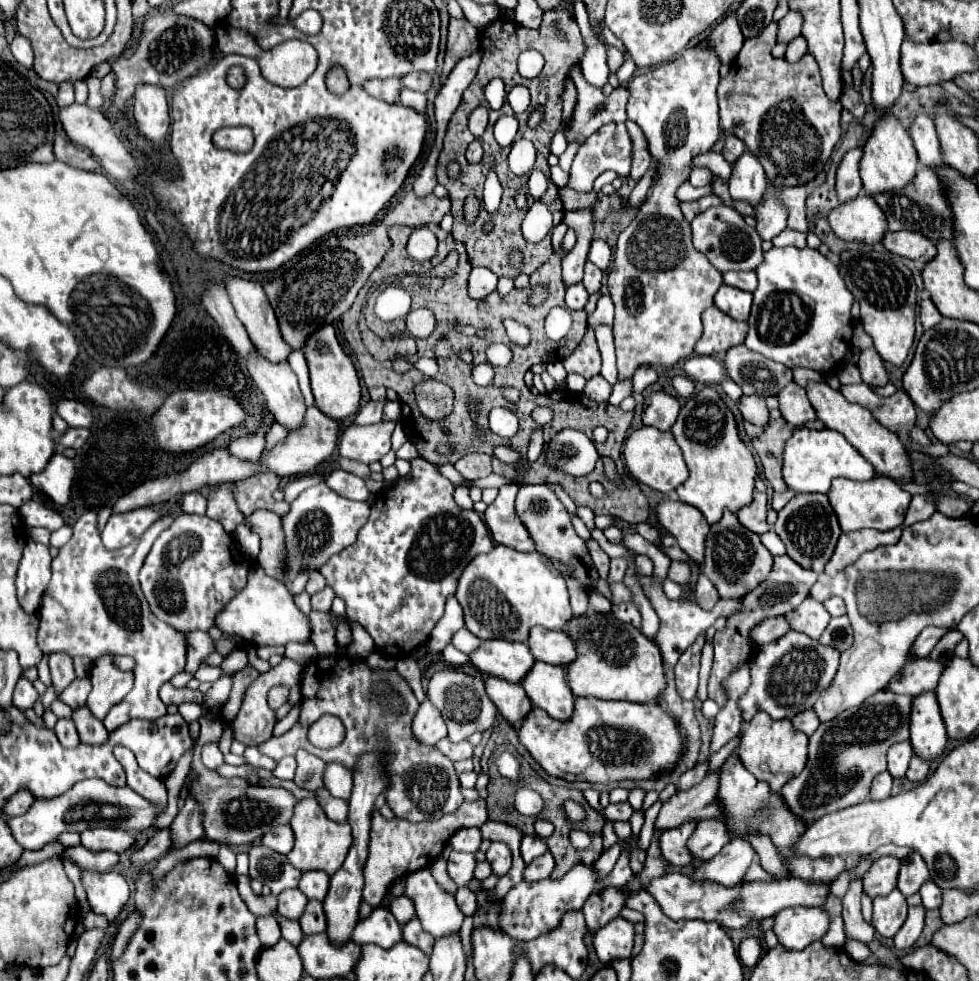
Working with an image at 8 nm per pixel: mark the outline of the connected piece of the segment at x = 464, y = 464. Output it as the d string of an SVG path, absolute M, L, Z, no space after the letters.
M468 453L462 459L454 463L454 467L466 477L466 479L480 479L488 477L492 473L492 457L484 453Z

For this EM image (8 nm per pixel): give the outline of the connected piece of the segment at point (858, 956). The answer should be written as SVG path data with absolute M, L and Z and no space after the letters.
M853 939L846 942L845 951L858 962L864 962L871 955L871 951L866 944Z

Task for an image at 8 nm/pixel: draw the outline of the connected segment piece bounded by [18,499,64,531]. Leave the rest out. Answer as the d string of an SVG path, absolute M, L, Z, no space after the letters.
M30 499L30 503L24 503L18 511L20 511L22 521L32 527L46 527L50 531L56 531L64 525L64 519L56 511L44 507L42 503L38 503L34 499Z

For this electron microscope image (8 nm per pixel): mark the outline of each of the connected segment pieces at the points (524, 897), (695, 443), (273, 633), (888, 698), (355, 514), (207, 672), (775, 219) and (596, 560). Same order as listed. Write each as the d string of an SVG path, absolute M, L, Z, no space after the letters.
M574 865L562 879L552 881L520 881L508 891L498 913L498 925L512 939L536 939L542 933L550 933L560 925L566 911L580 911L586 899L594 893L594 871L592 865Z
M700 387L682 407L672 433L690 471L690 477L676 489L682 503L696 507L710 525L718 523L726 509L738 513L742 507L752 503L754 481L758 473L756 461L748 447L740 441L734 415L724 405L716 389Z
M258 563L250 565L250 575L246 587L226 603L226 607L216 615L216 627L222 633L240 635L248 643L256 645L286 645L290 641L310 641L310 623L308 617L296 607L290 591L278 579L270 579L258 567Z
M888 689L874 693L862 705L842 711L838 719L820 723L810 737L804 771L782 787L784 801L802 819L814 821L822 815L858 805L868 799L872 779L886 771L886 751L910 737L910 695L896 695Z
M326 483L300 493L290 503L290 511L282 517L282 529L286 537L286 563L290 563L290 575L312 569L318 571L318 567L322 567L322 563L326 563L332 555L350 547L368 515L370 507L366 503L336 495Z
M202 665L196 673L194 673L194 677L200 681L200 683L216 683L216 681L221 676L222 671L219 666L209 666Z
M768 181L768 187L764 191L764 197L760 203L750 205L746 201L738 201L734 207L742 215L754 215L758 219L758 233L764 241L772 241L776 235L786 229L786 219L788 219L788 209L786 205L778 199L780 187Z
M588 539L588 541L586 541L586 545L588 545L588 551L590 551L592 563L594 563L594 567L598 569L598 575L600 575L602 579L608 579L610 557L600 549L600 545L598 545L598 541L596 541L596 539Z

